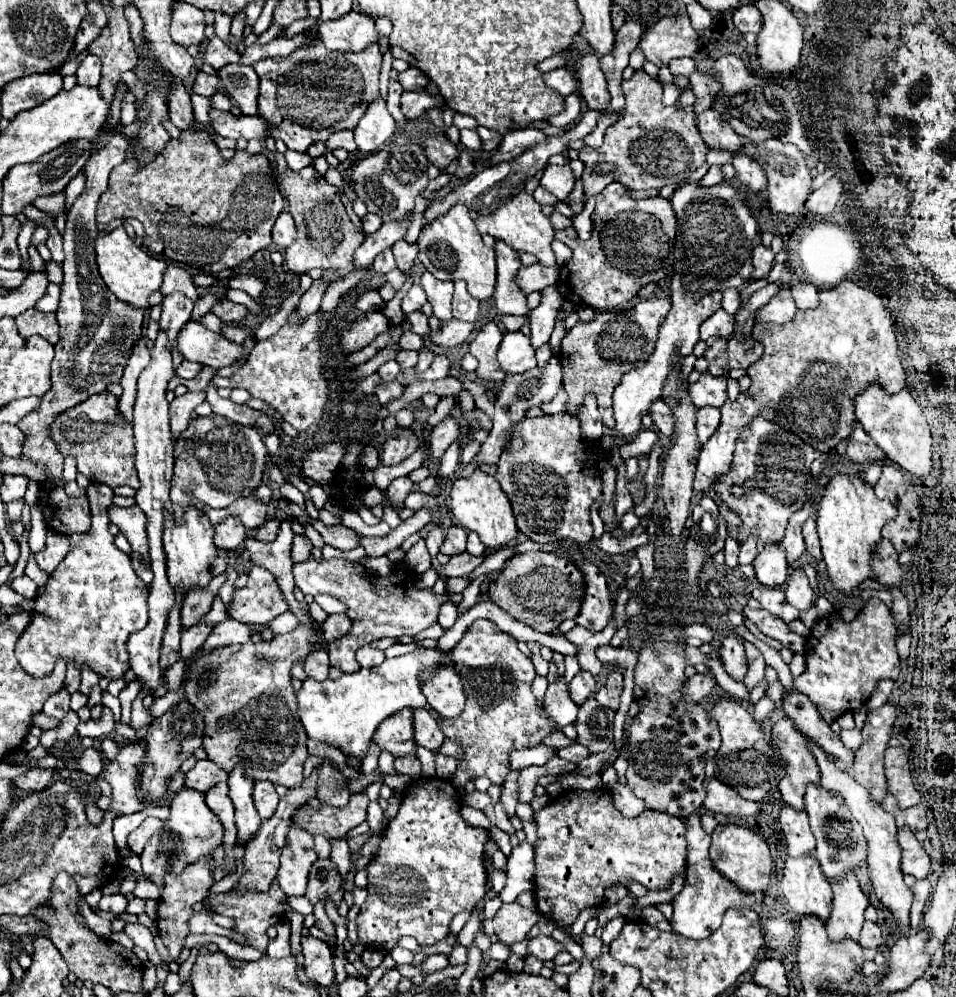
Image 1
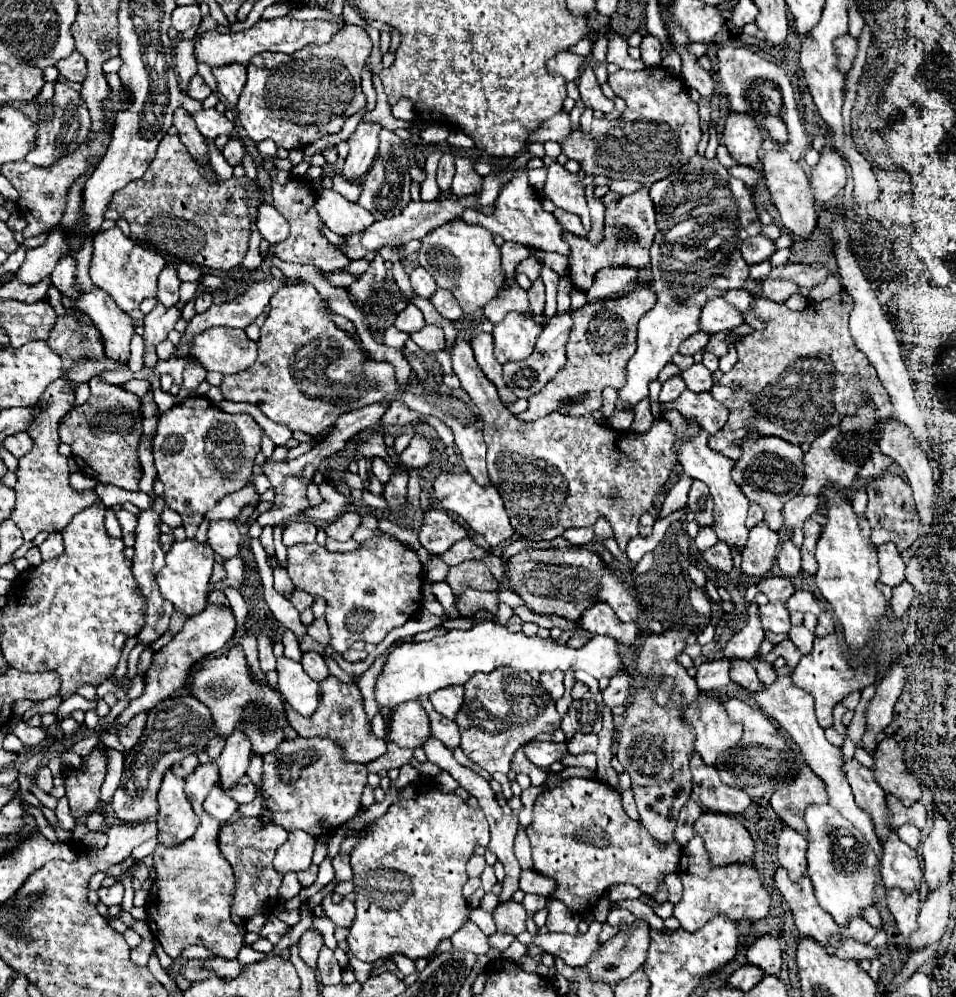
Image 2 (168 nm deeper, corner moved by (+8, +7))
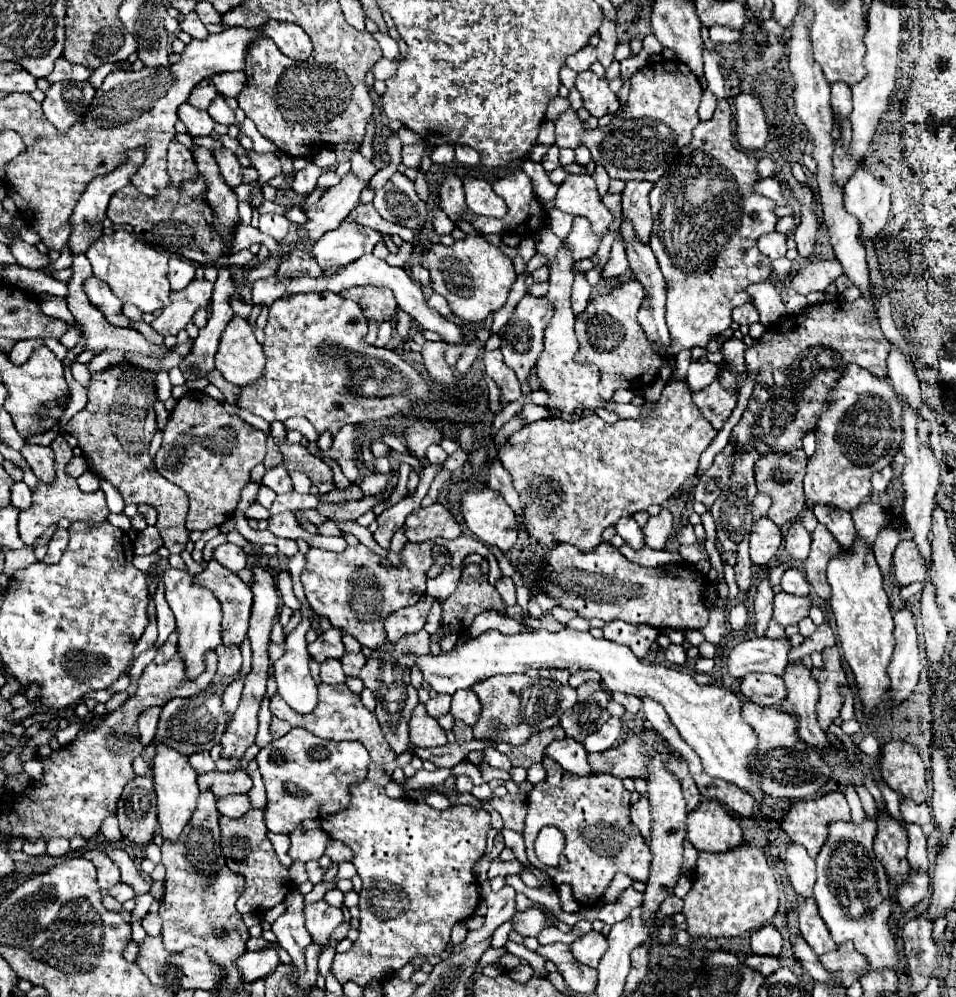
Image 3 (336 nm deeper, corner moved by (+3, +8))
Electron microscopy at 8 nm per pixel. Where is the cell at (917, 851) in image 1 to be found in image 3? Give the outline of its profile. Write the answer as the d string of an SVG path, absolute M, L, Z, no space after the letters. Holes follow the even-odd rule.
M911 872L909 880L895 890L897 890L897 902L903 906L905 912L909 912L929 894L929 876L921 872Z

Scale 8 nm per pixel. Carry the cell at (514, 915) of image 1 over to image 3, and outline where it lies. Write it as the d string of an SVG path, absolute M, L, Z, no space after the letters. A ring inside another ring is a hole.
M527 908L525 912L517 912L513 916L513 928L521 936L539 936L545 928L545 912L539 908Z

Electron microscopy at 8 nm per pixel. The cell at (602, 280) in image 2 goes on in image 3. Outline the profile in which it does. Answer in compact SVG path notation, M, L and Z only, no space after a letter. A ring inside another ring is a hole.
M617 238L611 246L611 258L607 262L607 266L603 268L603 280L609 280L609 278L617 278L621 274L625 274L629 270L629 264L627 264L627 256L625 256L625 248L623 248L623 240Z

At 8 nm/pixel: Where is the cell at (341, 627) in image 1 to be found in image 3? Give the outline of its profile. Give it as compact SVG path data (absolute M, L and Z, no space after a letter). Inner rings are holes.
M337 628L323 632L313 644L307 646L307 650L309 650L309 656L317 662L323 662L329 658L341 658L345 654L345 648L341 642L341 632Z

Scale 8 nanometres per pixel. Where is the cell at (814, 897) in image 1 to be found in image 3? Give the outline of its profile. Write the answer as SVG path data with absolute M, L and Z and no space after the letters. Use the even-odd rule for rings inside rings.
M813 898L801 900L799 904L799 930L807 944L817 952L817 956L837 948L829 936L829 930L825 928L825 922L817 912L817 904Z

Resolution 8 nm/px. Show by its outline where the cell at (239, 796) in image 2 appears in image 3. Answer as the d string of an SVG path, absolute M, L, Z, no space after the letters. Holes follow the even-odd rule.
M213 770L213 772L197 776L197 784L199 784L201 792L211 790L215 794L215 798L225 798L235 792L249 792L253 786L251 778L243 770L239 770L239 772Z

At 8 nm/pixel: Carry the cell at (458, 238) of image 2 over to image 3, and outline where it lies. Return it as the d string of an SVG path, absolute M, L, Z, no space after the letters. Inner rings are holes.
M467 236L451 246L433 244L427 254L427 264L431 272L431 288L449 302L455 316L467 322L483 322L491 312L505 306L509 288L517 278L513 262L483 236Z

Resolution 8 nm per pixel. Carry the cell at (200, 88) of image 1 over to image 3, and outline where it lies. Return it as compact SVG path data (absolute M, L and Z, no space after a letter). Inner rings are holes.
M205 78L201 84L197 84L197 88L193 88L193 92L191 92L187 102L191 106L195 106L197 110L207 110L215 96L217 96L217 90L213 88L213 82L209 78Z

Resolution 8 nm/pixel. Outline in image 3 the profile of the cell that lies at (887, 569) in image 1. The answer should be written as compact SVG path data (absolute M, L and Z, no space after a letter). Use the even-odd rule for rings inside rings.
M907 540L907 542L899 542L893 554L893 564L895 564L895 578L899 584L907 586L911 582L923 582L925 574L927 574L927 566L925 560L921 558L915 542Z

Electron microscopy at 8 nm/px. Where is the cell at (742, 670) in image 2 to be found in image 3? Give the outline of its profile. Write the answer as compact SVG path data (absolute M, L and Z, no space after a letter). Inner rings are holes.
M749 674L741 682L741 694L757 706L775 708L787 696L783 678L765 676L765 674Z

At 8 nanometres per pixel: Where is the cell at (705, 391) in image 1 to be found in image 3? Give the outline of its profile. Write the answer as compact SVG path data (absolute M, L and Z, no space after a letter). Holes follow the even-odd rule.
M691 362L687 372L687 384L691 392L699 392L707 388L719 374L719 366L711 362Z

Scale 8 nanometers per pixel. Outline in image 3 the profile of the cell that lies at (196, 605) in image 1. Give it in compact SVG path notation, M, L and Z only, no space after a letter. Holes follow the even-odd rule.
M173 632L171 636L169 636L169 640L157 650L157 656L155 656L155 664L165 664L165 662L169 662L173 656L175 656L175 652L177 652L177 634Z

